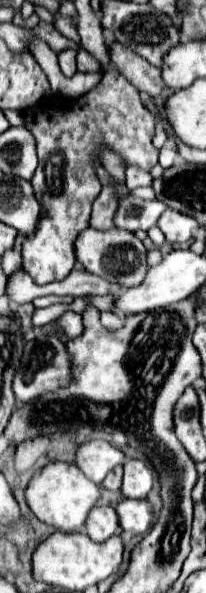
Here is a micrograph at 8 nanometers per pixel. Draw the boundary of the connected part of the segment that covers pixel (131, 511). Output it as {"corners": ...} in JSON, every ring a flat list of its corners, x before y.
{"corners":[[122,500,116,506,120,526,132,534,146,534,154,524,154,510,148,500]]}

